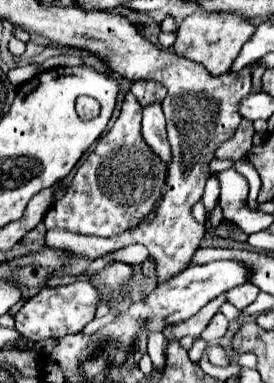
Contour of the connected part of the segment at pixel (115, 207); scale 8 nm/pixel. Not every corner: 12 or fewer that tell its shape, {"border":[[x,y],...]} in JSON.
{"border":[[129,92],[43,218],[103,238],[135,228],[167,166]]}

